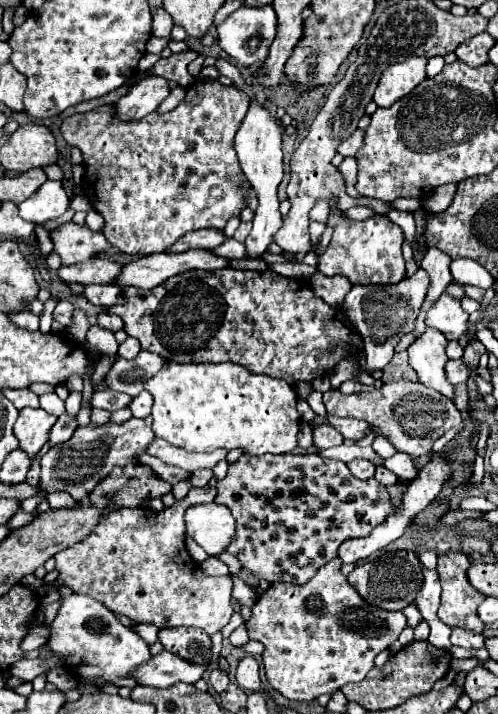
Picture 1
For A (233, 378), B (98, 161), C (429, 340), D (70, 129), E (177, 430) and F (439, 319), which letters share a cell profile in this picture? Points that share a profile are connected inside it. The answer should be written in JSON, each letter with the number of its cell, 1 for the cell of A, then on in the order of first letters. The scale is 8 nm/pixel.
{"A":1,"B":2,"C":3,"D":2,"E":1,"F":4}

